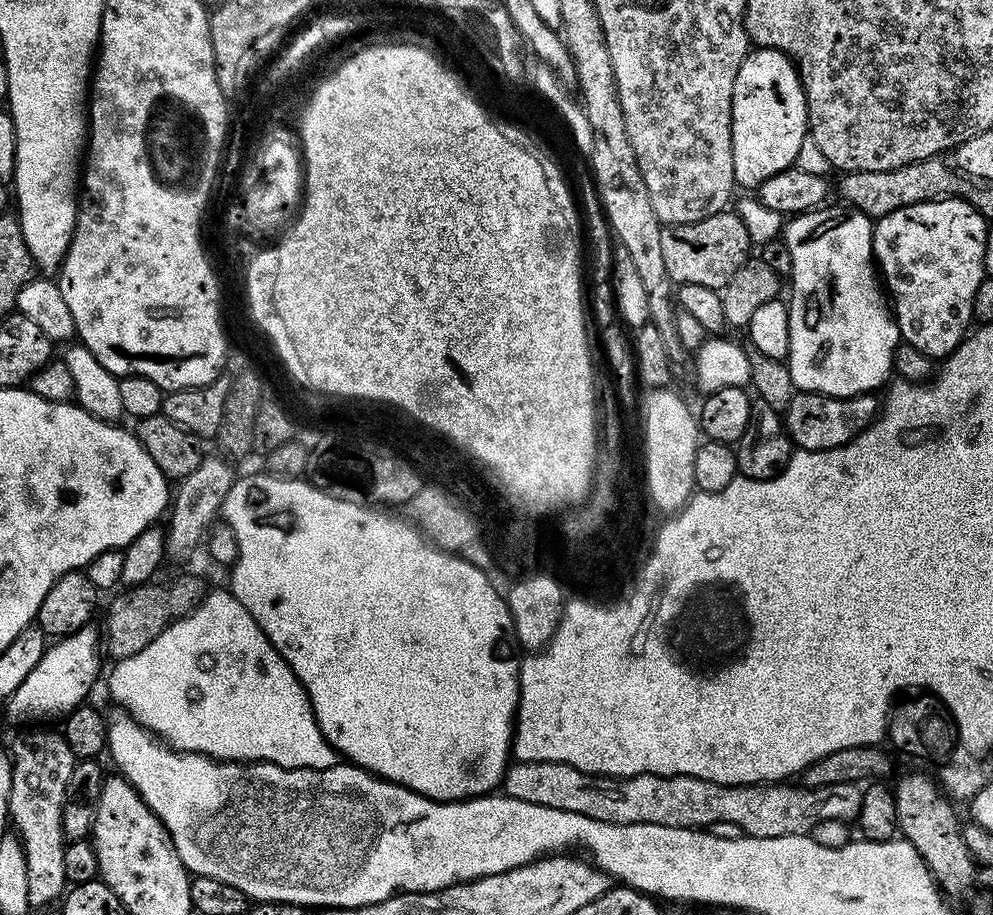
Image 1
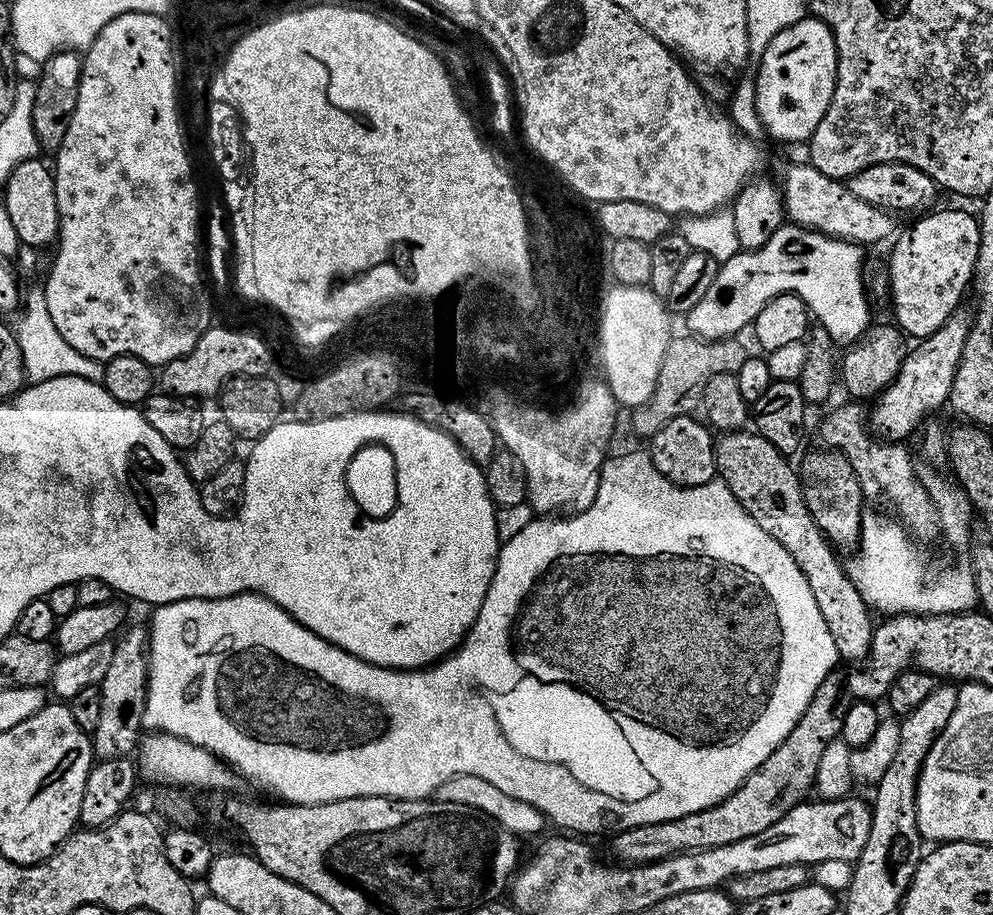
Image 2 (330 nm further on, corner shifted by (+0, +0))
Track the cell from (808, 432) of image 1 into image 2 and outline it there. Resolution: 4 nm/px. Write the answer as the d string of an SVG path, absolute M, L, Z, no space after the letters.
M961 306L954 309L941 328L923 337L917 343L920 345L913 352L911 349L900 361L892 385L875 397L876 405L870 408L870 428L879 439L907 441L912 431L915 433L931 414L936 414L940 407L948 404L948 395L954 386L954 374L962 358L962 346L966 346L966 334L970 334L972 325L972 312L966 308Z

